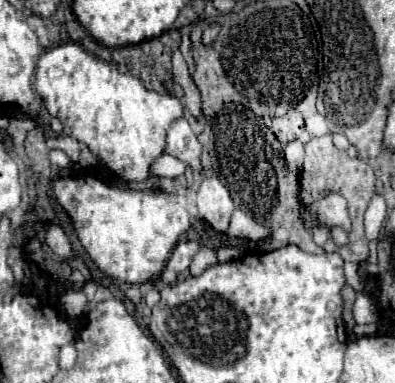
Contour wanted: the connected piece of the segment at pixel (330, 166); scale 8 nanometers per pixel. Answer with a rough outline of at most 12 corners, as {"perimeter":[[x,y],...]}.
{"perimeter":[[331,136],[305,146],[301,186],[347,198],[353,228],[339,248],[355,264],[369,256],[363,214],[375,196],[367,162]]}

